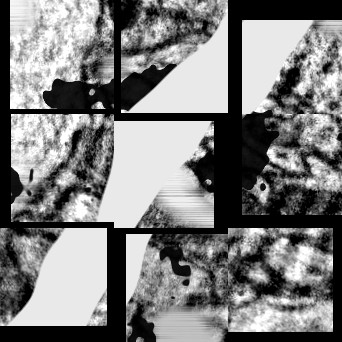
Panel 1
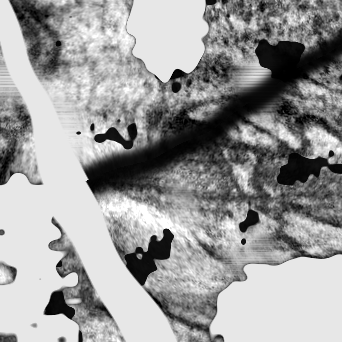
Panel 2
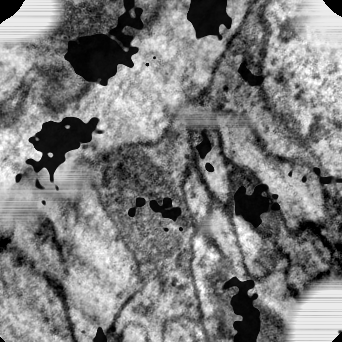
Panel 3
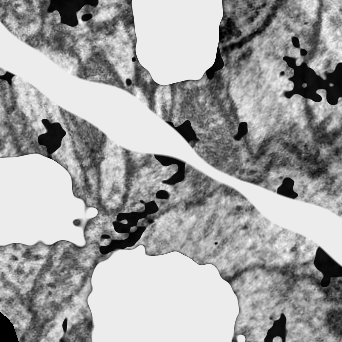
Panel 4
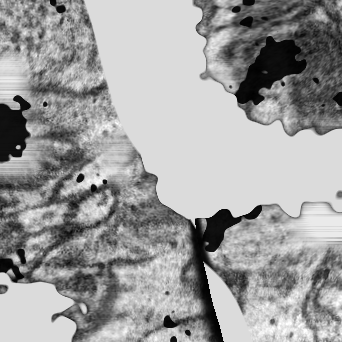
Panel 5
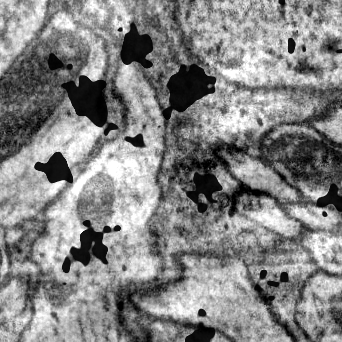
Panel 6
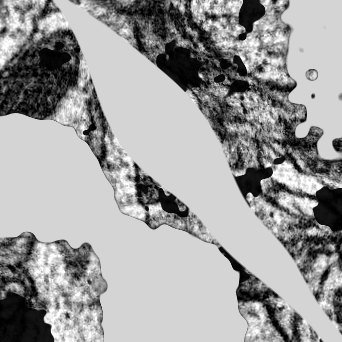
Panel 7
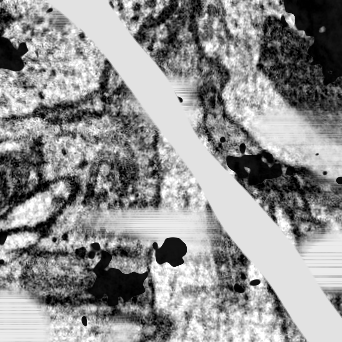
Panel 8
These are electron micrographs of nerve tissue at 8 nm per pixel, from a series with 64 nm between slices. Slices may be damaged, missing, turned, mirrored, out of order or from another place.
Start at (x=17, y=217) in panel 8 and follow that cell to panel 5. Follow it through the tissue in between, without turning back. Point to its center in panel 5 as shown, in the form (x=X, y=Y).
(x=88, y=178)

